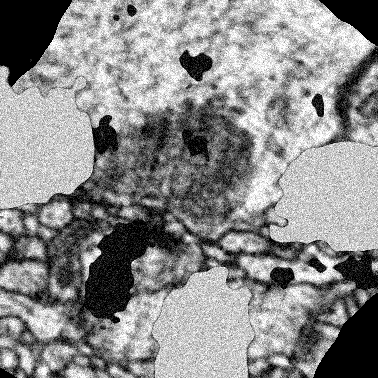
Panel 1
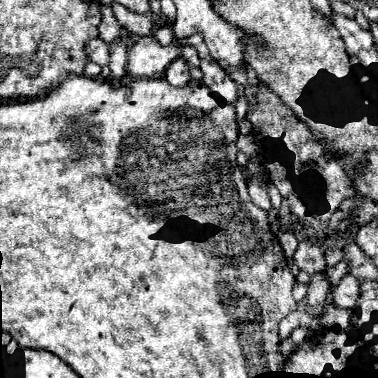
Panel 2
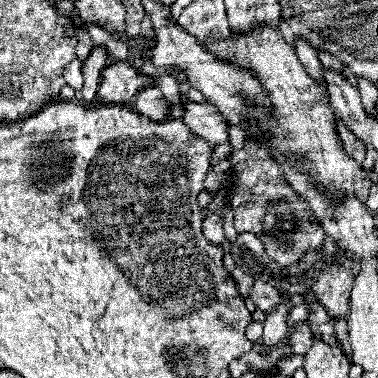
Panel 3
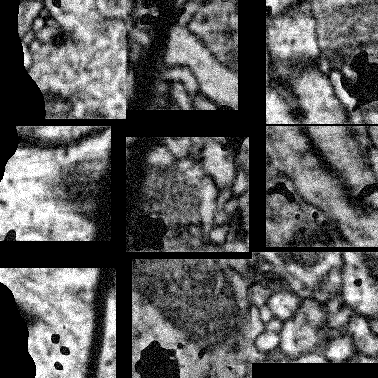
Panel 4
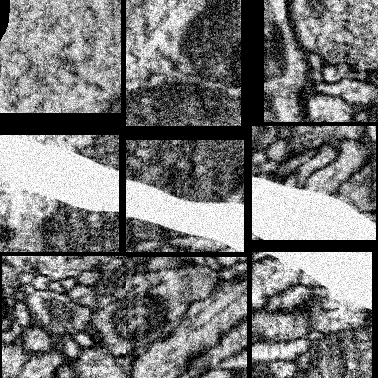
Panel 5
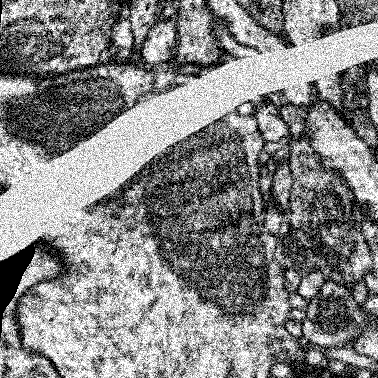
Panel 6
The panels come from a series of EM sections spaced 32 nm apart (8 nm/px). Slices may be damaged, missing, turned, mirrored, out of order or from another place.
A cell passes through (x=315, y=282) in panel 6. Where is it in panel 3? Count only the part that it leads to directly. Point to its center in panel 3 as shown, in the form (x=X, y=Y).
(x=265, y=295)

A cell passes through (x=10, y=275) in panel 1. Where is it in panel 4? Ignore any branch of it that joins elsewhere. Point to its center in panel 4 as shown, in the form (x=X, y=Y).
(x=363, y=294)

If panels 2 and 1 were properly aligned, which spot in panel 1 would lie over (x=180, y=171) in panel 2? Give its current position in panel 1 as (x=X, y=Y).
(x=189, y=160)

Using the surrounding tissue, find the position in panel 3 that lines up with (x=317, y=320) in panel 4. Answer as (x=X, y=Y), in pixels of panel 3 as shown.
(x=289, y=309)

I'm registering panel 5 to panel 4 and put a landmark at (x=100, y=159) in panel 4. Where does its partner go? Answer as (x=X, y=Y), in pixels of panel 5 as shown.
(x=272, y=43)

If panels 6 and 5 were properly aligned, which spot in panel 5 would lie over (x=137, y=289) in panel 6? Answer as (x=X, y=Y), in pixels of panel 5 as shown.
(x=98, y=60)

